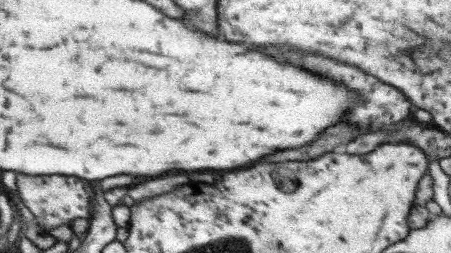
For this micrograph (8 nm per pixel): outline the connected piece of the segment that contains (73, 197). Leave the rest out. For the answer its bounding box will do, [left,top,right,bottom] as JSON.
[18,175,88,229]

